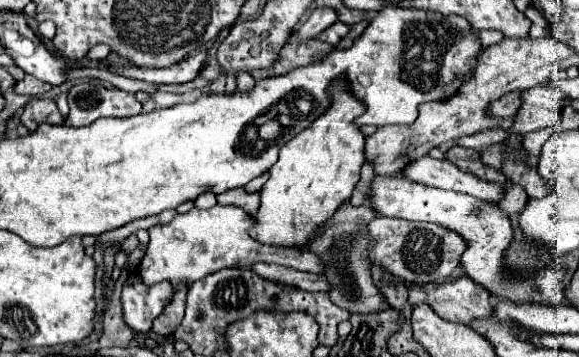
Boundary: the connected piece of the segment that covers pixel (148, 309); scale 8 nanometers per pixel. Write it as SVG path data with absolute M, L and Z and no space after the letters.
M133 273L133 277L123 285L123 321L137 333L151 331L153 319L161 313L161 309L171 301L173 289L165 285L153 285L153 289L145 289L141 285L139 275Z

